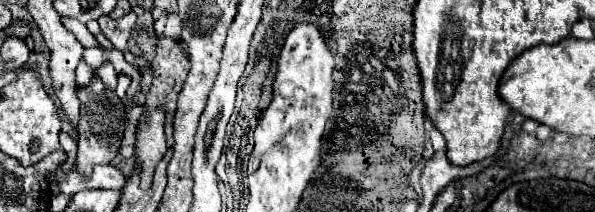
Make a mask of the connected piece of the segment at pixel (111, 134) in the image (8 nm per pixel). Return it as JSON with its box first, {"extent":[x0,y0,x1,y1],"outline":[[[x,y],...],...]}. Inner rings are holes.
{"extent":[77,75,125,175],"outline":[[[95,75],[89,85],[77,87],[77,95],[81,101],[81,115],[79,115],[79,153],[77,153],[77,169],[83,175],[89,175],[95,163],[115,163],[119,157],[119,145],[125,129],[125,105],[117,97],[115,91],[107,89],[101,79]]]}

